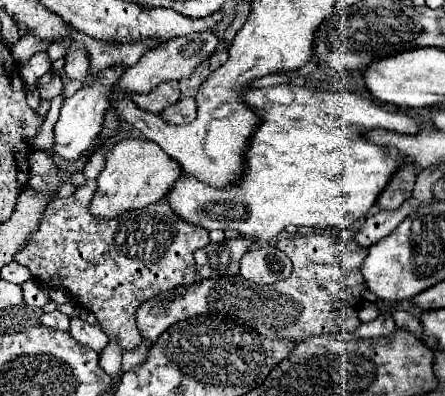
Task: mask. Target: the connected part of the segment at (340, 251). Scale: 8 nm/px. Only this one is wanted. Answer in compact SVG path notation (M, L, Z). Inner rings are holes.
M316 230L306 236L286 236L278 242L278 248L292 260L294 266L286 280L260 286L236 274L200 280L190 286L170 290L166 296L162 294L158 298L150 298L142 308L138 306L136 314L136 326L142 338L156 342L158 336L178 320L206 312L232 314L270 340L290 338L298 344L310 336L354 330L360 324L358 306L362 290L366 288L360 266L368 254L368 248L354 240L342 242L336 230Z

